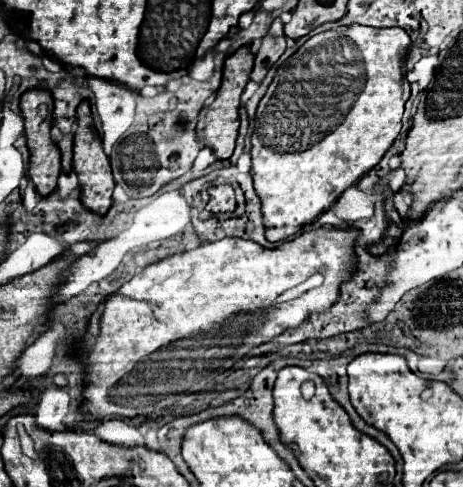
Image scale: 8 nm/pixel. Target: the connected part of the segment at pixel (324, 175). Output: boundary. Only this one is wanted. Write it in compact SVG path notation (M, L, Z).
M358 24L346 30L350 30L350 42L354 42L358 54L362 54L362 66L358 66L356 98L350 102L350 110L342 114L342 122L338 122L322 142L314 142L314 146L306 146L306 150L286 150L278 154L278 150L266 150L266 146L252 146L252 178L256 196L260 198L268 242L282 242L302 226L312 224L346 188L382 160L400 134L404 102L410 96L410 82L402 76L404 54L410 46L406 32L398 28L374 30Z

